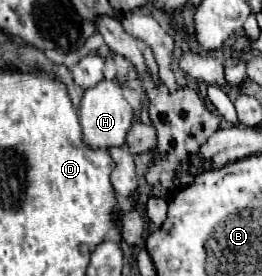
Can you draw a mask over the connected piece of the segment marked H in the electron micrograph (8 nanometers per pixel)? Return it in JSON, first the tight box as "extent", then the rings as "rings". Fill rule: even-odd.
{"extent":[79,79,133,149],"rings":[[[103,79],[101,83],[85,91],[79,107],[79,123],[83,127],[83,139],[89,149],[123,147],[127,131],[131,129],[131,121],[133,121],[133,109],[123,97],[123,87],[117,81]]]}

